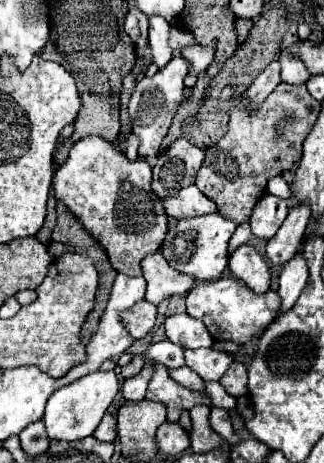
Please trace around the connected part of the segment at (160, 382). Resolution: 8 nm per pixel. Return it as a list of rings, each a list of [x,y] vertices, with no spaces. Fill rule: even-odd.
[[[156,365],[154,377],[148,385],[146,399],[160,401],[168,409],[168,421],[176,423],[176,411],[188,411],[194,405],[208,403],[208,397],[200,397],[200,393],[188,391],[182,385],[178,385],[174,379],[170,379],[168,369],[164,365]]]

